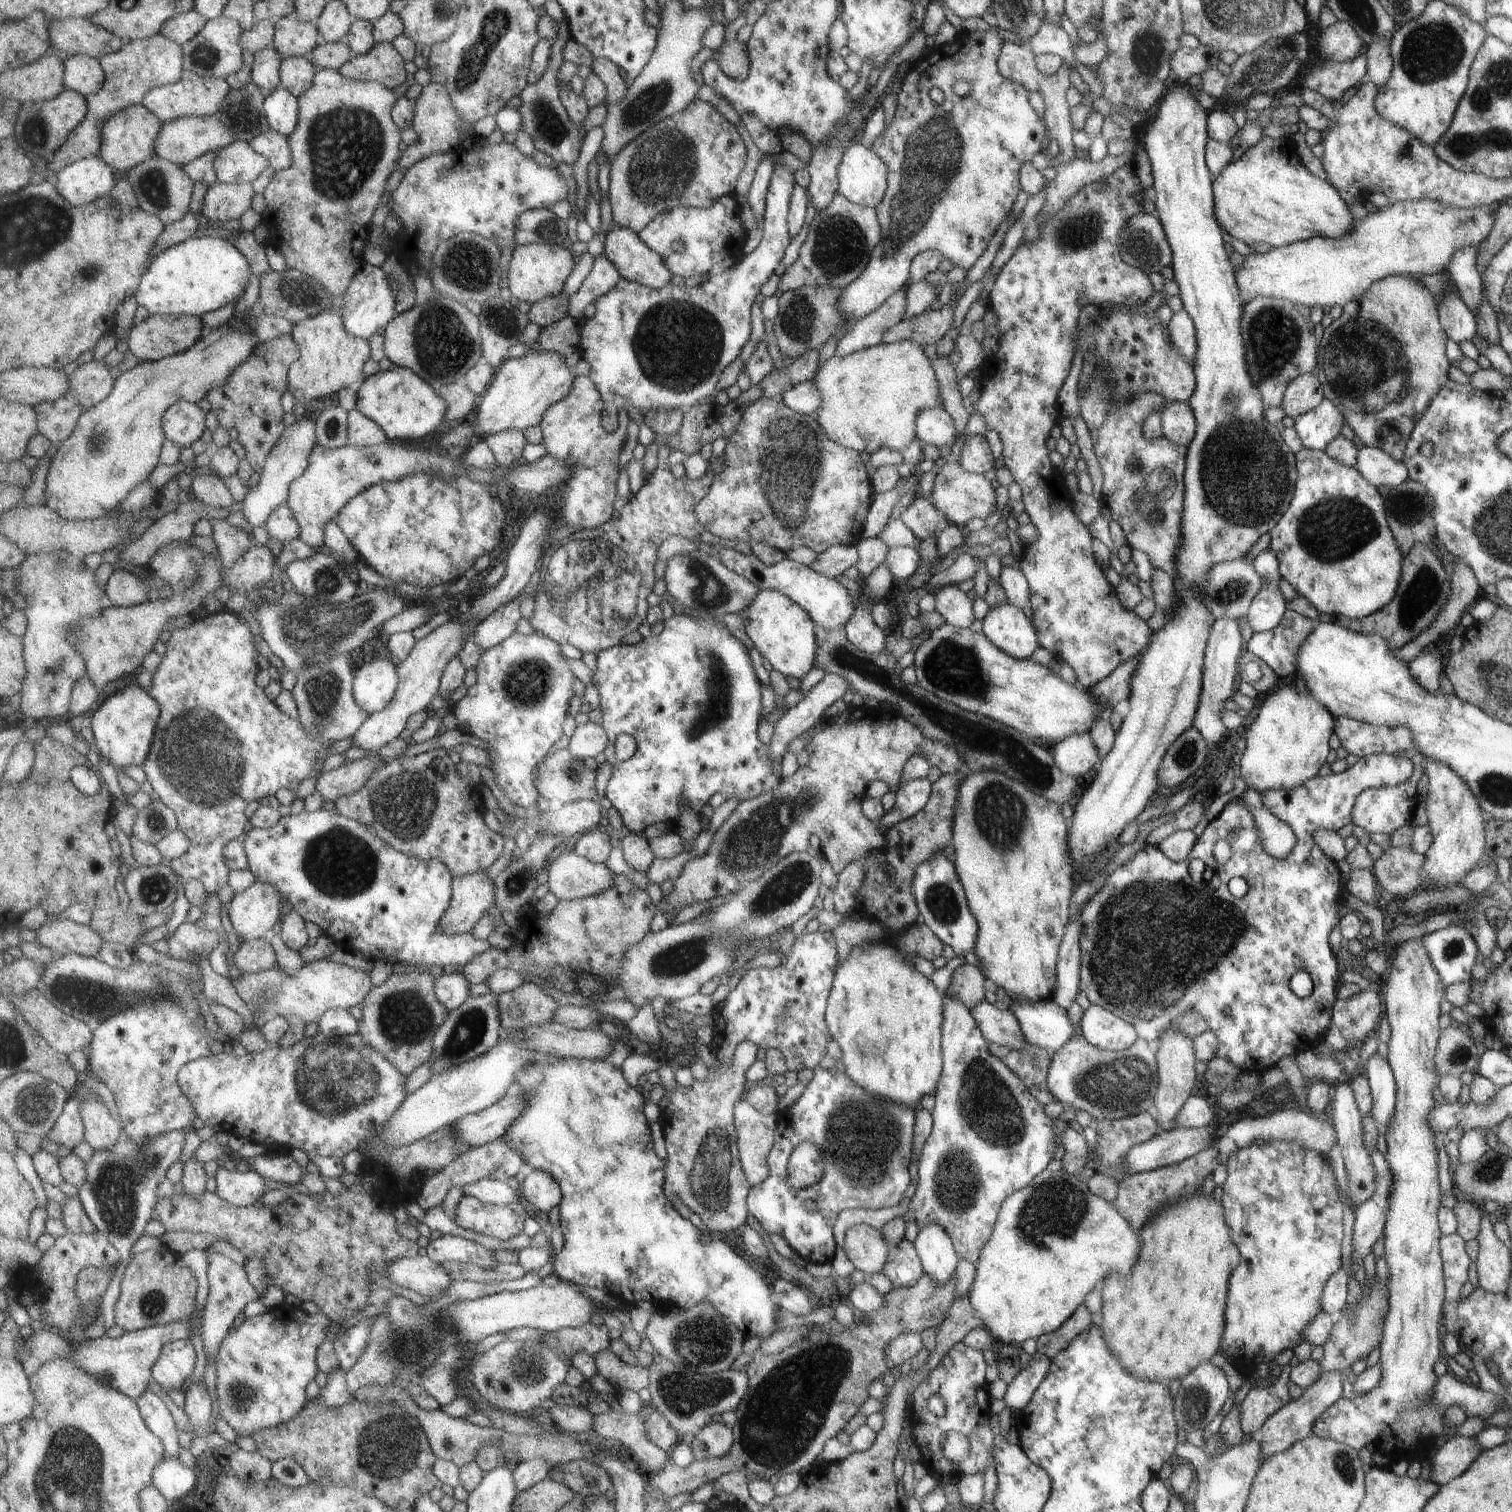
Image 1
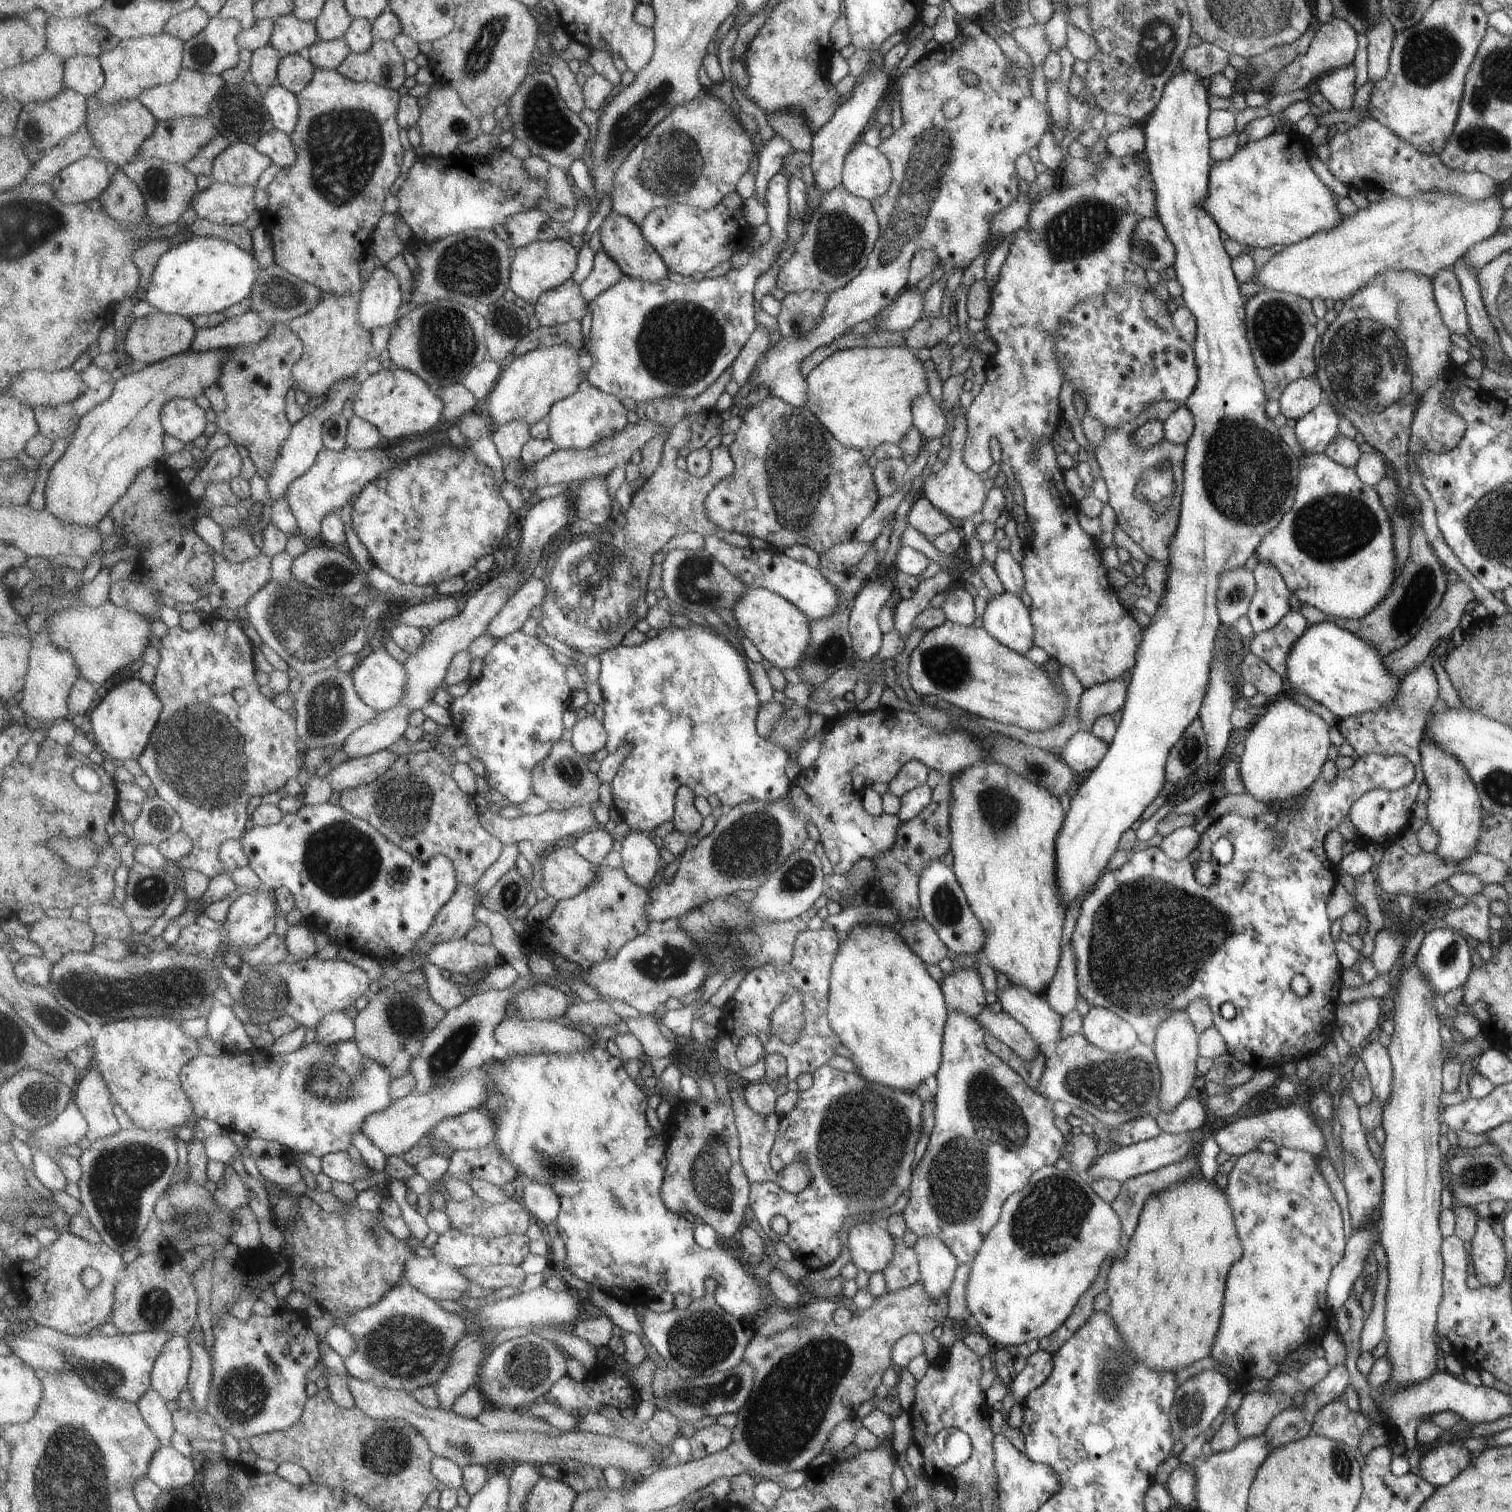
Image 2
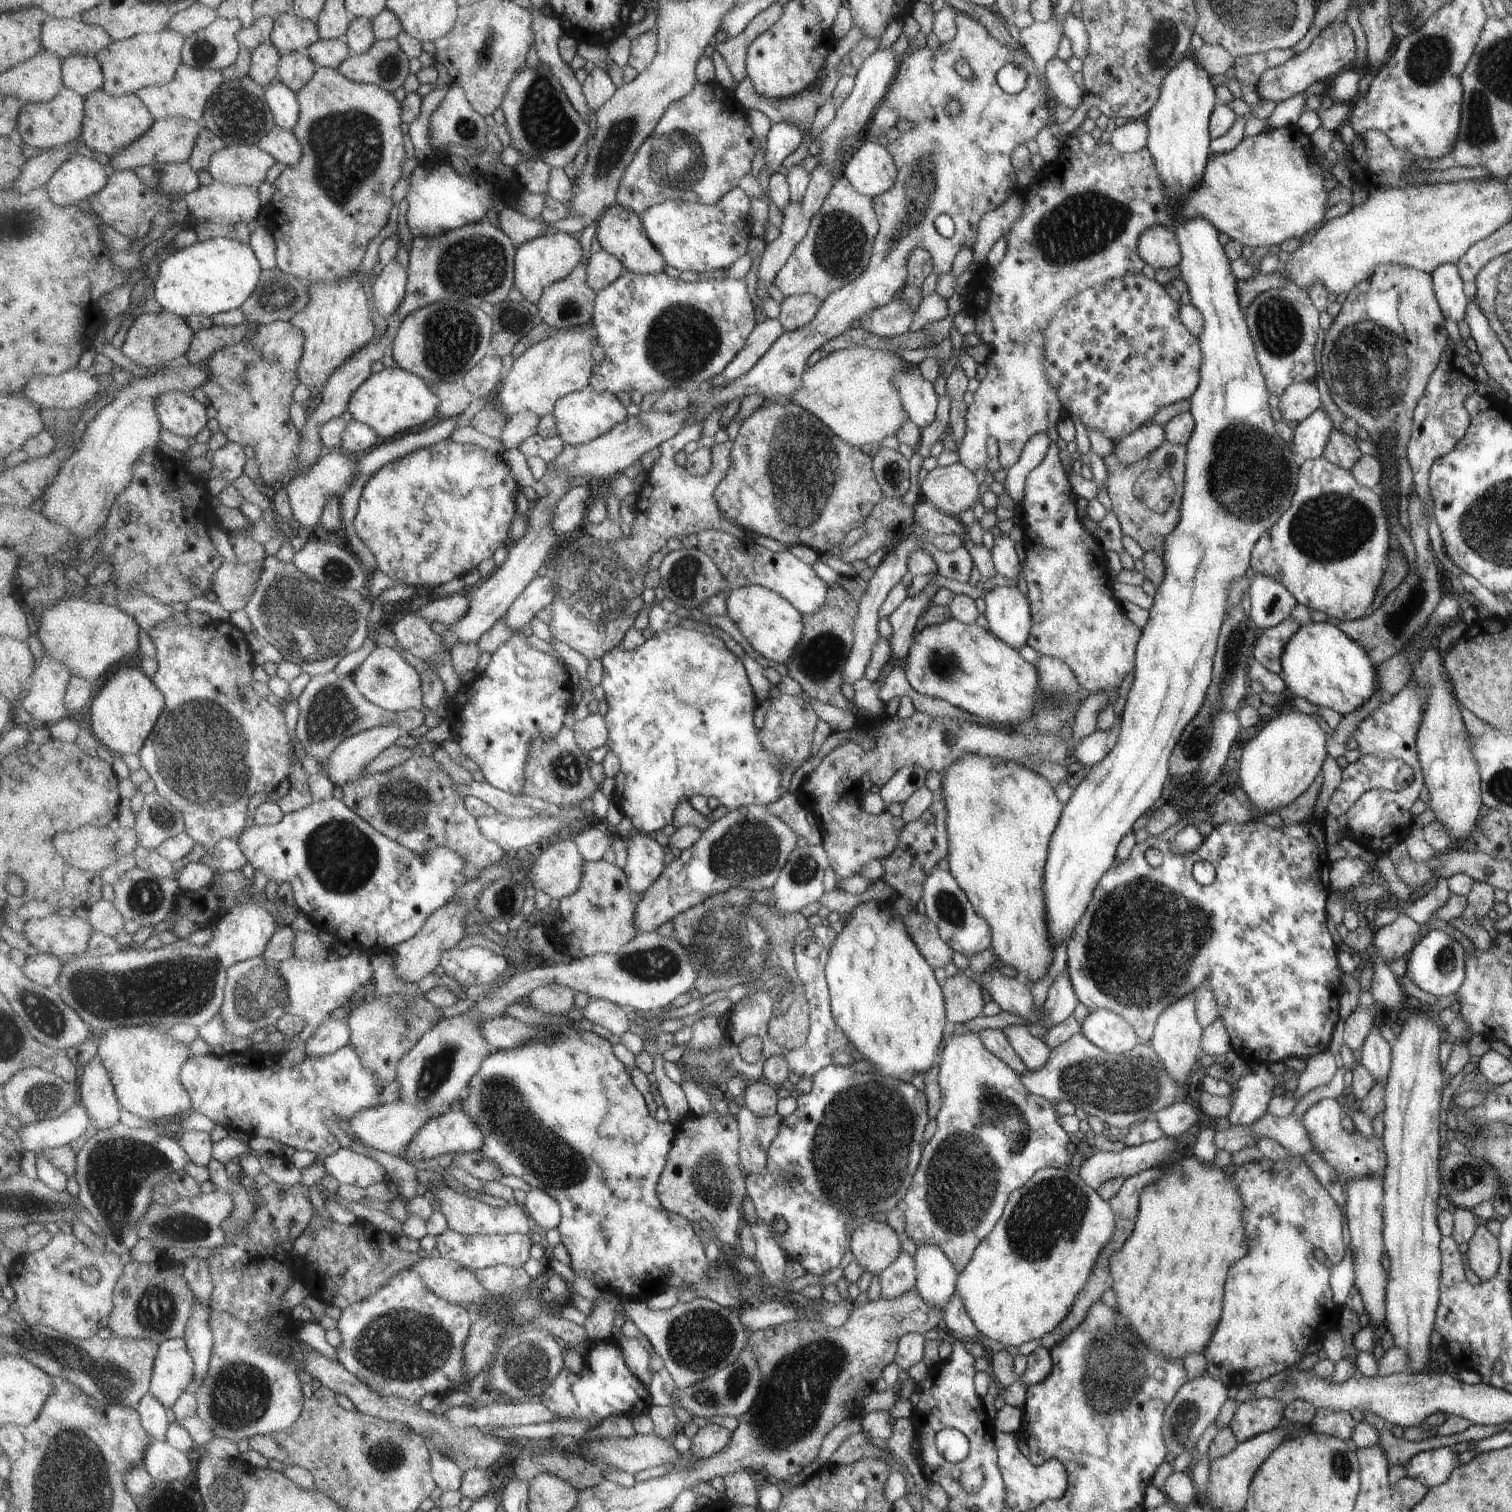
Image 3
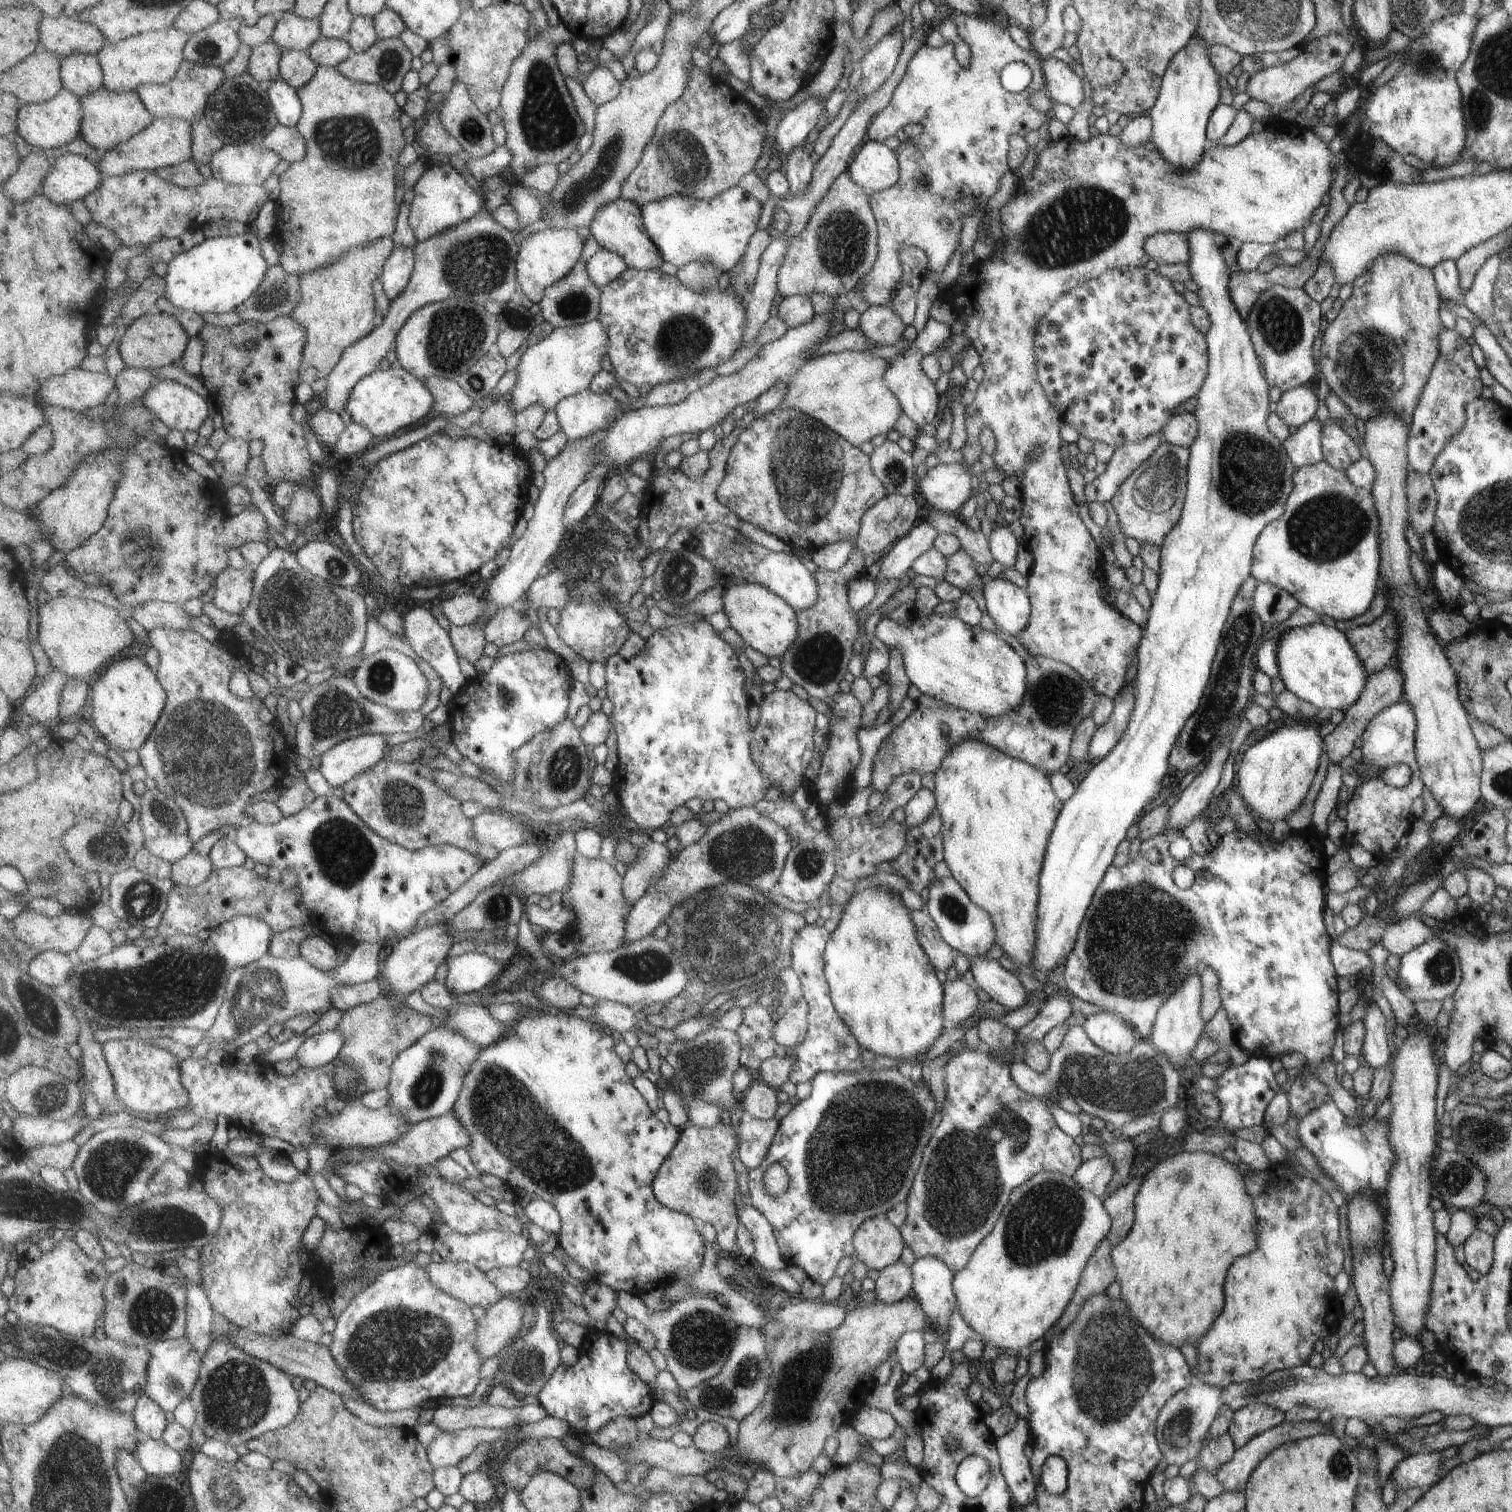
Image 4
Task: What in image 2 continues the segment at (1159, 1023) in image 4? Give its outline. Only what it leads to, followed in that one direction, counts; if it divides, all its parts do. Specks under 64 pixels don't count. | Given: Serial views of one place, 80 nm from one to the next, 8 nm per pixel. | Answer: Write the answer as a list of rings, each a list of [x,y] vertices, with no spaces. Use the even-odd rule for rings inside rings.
[[[1185,1009],[1174,1010],[1161,1024],[1155,1034],[1155,1058],[1158,1058],[1158,1069],[1161,1071],[1162,1086],[1159,1093],[1161,1110],[1168,1111],[1179,1104],[1179,1100],[1185,1096],[1185,1090],[1191,1086],[1195,1078],[1195,1058],[1197,1058],[1197,1031],[1190,1015]]]

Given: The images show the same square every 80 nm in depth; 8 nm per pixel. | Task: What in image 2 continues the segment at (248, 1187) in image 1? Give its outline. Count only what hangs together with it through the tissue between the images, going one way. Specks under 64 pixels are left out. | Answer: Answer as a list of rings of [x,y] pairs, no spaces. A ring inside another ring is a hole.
[[[231,1162],[226,1164],[222,1178],[214,1193],[216,1202],[224,1209],[235,1211],[243,1204],[249,1202],[249,1188],[245,1184],[243,1176],[239,1176],[231,1167]]]

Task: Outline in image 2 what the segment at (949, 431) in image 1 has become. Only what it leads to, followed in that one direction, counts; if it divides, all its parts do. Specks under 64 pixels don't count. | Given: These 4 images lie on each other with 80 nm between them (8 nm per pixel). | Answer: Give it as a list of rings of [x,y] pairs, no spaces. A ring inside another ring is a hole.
[[[929,393],[918,394],[918,397],[910,402],[910,410],[912,424],[921,433],[923,442],[937,437],[946,440],[943,435],[945,418],[937,404],[933,404],[933,398]]]

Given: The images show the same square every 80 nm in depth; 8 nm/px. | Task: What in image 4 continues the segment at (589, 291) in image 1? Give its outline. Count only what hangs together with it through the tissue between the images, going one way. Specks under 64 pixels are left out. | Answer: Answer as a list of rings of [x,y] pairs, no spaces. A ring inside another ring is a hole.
[[[605,248],[597,250],[593,256],[587,258],[587,266],[592,281],[600,287],[606,287],[628,269],[623,256]]]

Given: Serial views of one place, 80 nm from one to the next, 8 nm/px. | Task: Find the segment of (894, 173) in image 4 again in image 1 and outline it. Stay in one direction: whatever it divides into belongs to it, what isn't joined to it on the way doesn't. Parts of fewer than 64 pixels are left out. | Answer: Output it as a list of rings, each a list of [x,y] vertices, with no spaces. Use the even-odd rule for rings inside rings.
[[[858,141],[851,142],[844,150],[836,168],[838,185],[835,193],[843,195],[858,205],[877,206],[878,202],[885,196],[888,174],[886,163],[871,148],[863,147]]]

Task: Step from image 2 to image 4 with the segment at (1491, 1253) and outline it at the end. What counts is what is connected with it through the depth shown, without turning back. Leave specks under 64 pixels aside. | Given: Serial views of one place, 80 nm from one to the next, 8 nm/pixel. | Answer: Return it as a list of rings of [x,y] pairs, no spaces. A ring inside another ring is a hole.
[[[1475,1229],[1462,1244],[1468,1268],[1475,1269],[1480,1275],[1489,1272],[1493,1264],[1494,1236]]]

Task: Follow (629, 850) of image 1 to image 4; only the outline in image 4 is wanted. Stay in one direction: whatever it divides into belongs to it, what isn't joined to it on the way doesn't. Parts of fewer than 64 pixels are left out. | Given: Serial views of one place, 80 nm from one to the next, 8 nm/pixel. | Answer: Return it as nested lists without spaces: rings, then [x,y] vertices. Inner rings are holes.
[[[651,841],[644,847],[639,847],[637,860],[631,863],[624,874],[623,894],[631,907],[636,905],[649,890],[651,876],[671,864],[674,854],[665,843]]]

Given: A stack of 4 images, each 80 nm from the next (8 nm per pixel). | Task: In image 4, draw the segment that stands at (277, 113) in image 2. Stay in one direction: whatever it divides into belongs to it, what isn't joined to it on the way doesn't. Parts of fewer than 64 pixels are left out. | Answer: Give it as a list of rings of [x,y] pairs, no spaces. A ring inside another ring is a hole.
[[[281,78],[266,87],[280,124],[295,128],[303,114],[302,98],[298,90]]]

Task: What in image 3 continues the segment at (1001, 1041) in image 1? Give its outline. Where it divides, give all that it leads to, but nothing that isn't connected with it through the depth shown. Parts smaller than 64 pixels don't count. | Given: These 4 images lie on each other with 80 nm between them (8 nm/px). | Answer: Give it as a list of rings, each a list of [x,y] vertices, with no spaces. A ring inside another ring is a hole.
[[[1010,1026],[1001,1029],[1027,1071],[1039,1070],[1045,1063],[1050,1049],[1042,1041],[1027,1032],[1026,1026]]]

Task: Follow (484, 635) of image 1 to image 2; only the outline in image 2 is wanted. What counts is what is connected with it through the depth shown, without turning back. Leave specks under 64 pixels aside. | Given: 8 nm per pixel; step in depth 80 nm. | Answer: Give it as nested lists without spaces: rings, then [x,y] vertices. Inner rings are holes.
[[[531,576],[525,584],[508,600],[508,603],[498,612],[498,615],[490,622],[485,633],[489,633],[498,640],[520,631],[527,618],[531,616],[531,610],[535,606],[542,606],[546,601],[547,590],[546,577],[534,578]]]

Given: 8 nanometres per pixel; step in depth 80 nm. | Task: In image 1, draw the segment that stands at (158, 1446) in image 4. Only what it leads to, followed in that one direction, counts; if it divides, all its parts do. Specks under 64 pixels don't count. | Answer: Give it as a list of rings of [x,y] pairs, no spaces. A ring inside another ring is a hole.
[[[165,1457],[154,1470],[153,1484],[172,1503],[187,1496],[195,1484],[197,1474],[192,1466],[183,1464],[180,1457]]]

